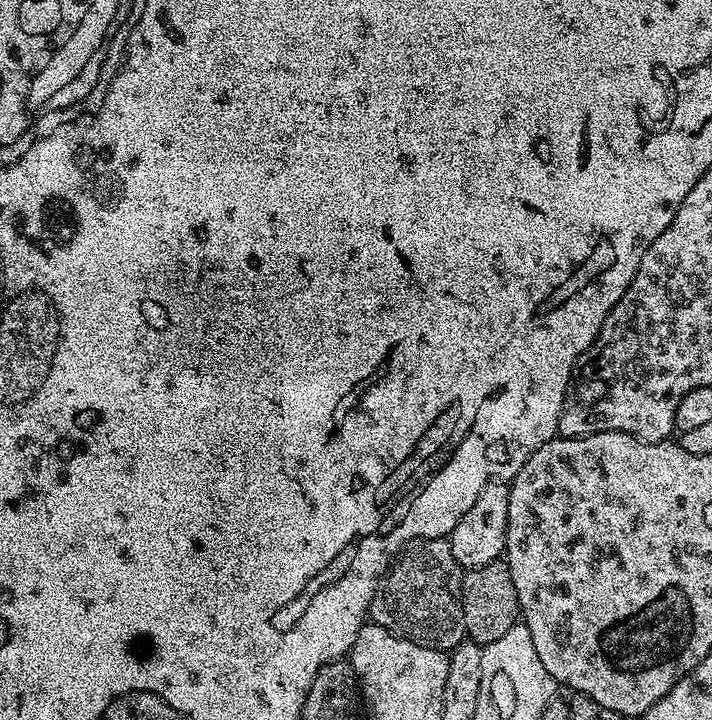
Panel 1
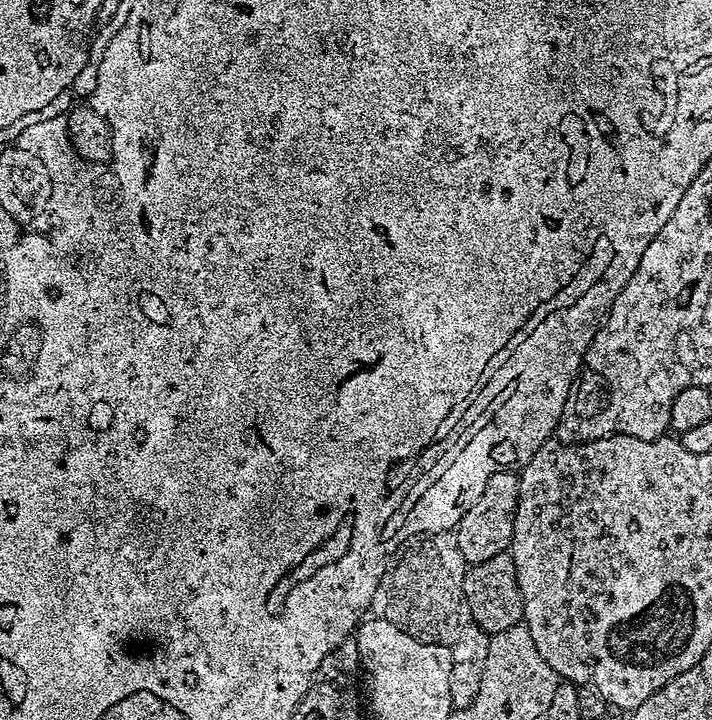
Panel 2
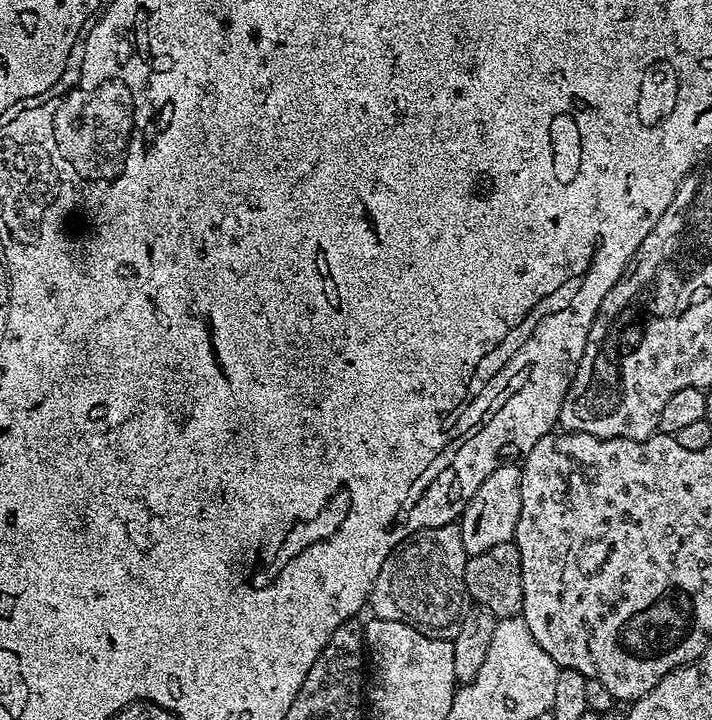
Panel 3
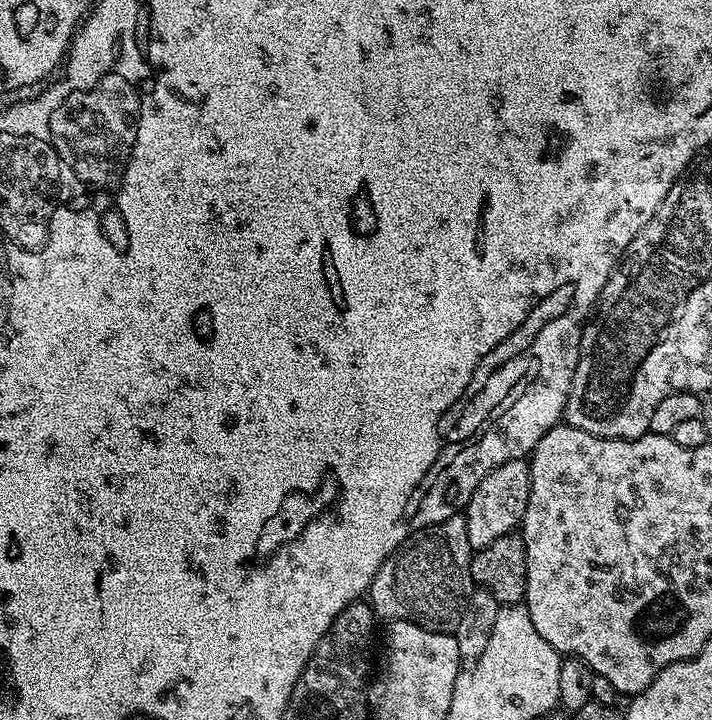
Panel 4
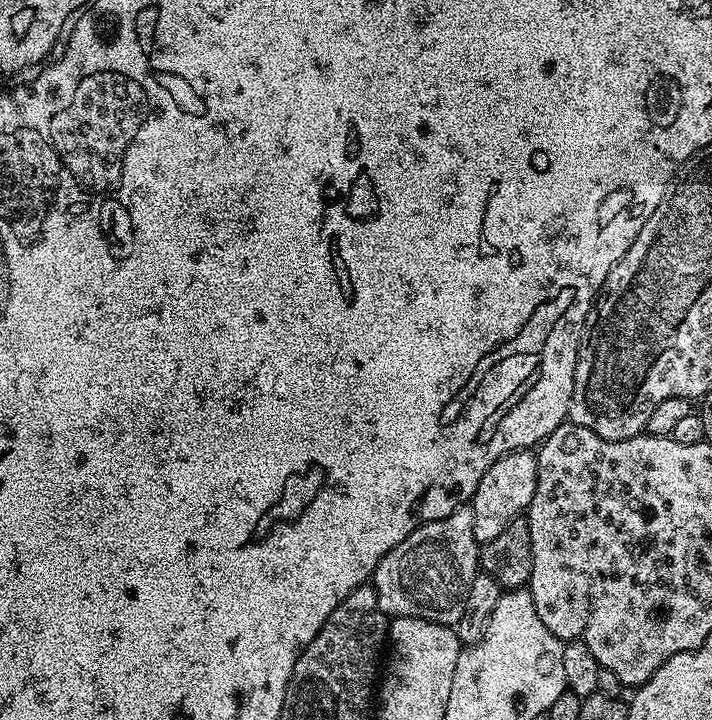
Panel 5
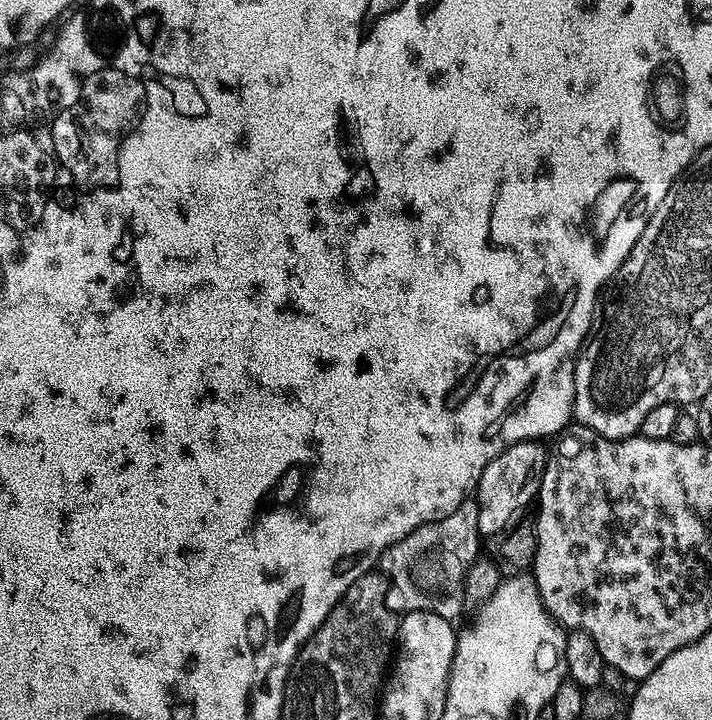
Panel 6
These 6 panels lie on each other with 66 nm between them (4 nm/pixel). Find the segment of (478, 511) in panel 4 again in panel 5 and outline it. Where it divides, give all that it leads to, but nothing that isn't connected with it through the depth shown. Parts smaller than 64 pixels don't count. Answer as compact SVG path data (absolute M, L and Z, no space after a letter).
M521 450L507 452L486 474L482 474L482 482L478 482L478 490L470 501L474 514L474 538L477 544L484 545L490 538L498 538L506 526L517 516L527 513L528 504L534 498L534 490L538 486L538 462L536 452Z

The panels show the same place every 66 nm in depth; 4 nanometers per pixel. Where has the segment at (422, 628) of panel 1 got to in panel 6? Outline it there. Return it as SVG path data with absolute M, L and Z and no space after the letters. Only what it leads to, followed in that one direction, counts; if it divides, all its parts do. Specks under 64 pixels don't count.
M469 498L461 502L458 510L454 510L454 514L446 514L446 518L418 526L410 534L406 534L406 538L394 542L394 546L387 548L380 557L379 567L390 581L391 591L395 593L389 595L388 605L397 614L403 613L405 609L410 612L426 610L447 620L455 621L456 615L466 608L464 579L468 573L468 567L481 555L481 552L482 537L478 530L478 506L475 499Z

